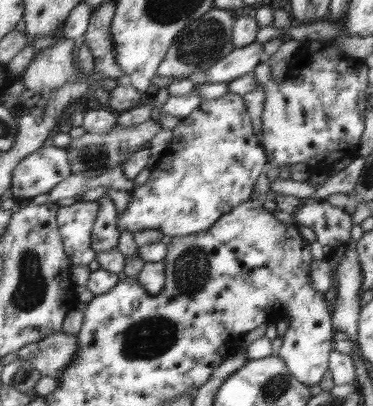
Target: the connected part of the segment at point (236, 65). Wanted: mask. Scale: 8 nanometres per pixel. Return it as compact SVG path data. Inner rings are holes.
M254 41L251 45L235 48L230 54L220 59L218 63L212 64L211 68L204 72L194 72L186 78L194 85L228 83L243 74L254 71L254 68L262 62L262 43Z

